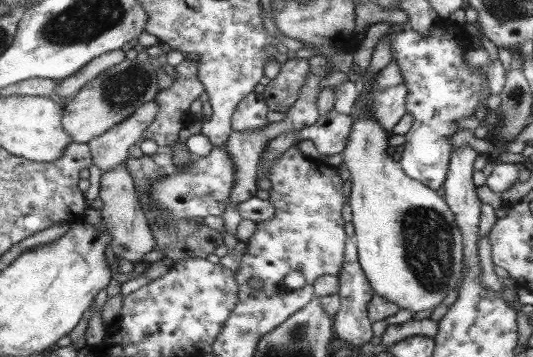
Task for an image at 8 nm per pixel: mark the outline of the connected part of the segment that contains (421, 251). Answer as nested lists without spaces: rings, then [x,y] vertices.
[[[372,112],[354,118],[346,150],[342,153],[342,164],[347,166],[351,175],[349,183],[352,188],[352,222],[355,228],[354,240],[357,241],[358,261],[375,295],[399,305],[399,310],[404,308],[413,311],[414,314],[431,308],[434,310],[462,279],[462,229],[455,224],[456,218],[453,218],[446,200],[429,186],[407,176],[402,168],[397,166],[397,162],[387,154],[387,148],[389,134],[372,116]]]

